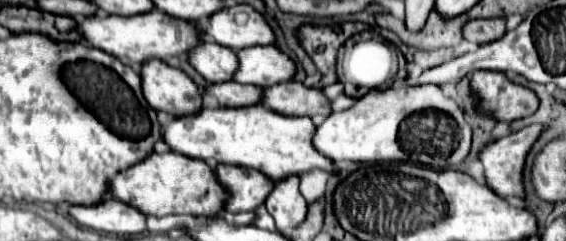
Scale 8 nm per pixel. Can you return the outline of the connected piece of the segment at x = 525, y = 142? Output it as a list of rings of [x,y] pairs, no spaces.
[[[532,124],[522,128],[520,132],[508,134],[506,138],[500,138],[496,142],[486,144],[480,154],[478,160],[484,166],[484,180],[486,186],[492,188],[498,196],[516,196],[516,198],[524,198],[524,188],[522,188],[522,168],[524,168],[524,158],[528,154],[528,150],[532,148],[534,140],[540,136],[542,126],[540,124]]]

